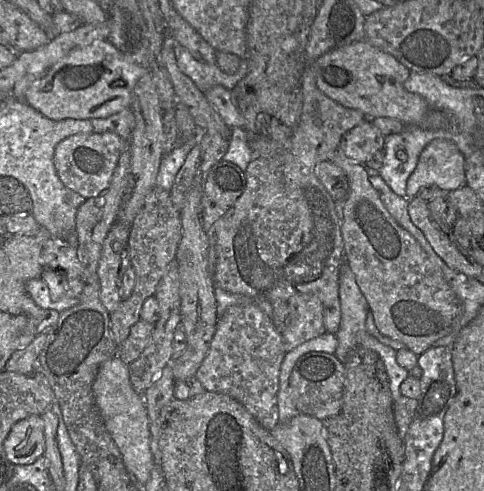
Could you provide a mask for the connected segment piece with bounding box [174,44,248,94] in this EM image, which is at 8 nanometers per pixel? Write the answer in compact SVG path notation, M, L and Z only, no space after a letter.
M174 45L174 52L179 70L190 78L203 94L218 85L229 91L233 90L248 71L247 60L240 59L238 71L234 74L227 74L221 71L217 63L206 64L197 61L188 50L179 45Z

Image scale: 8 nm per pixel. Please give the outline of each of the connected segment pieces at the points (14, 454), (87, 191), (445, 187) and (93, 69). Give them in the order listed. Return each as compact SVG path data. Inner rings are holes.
M31 415L16 422L4 441L4 451L13 465L29 465L45 451L44 420Z
M113 132L75 134L59 142L54 151L54 166L61 182L87 198L98 196L107 188L122 151L128 143Z
M446 139L431 142L421 153L413 173L407 181L406 198L419 196L421 190L430 185L436 185L443 191L454 191L466 185L466 160L458 146Z
M107 40L72 50L27 89L24 101L51 120L104 119L130 107L132 91L146 68L128 61Z

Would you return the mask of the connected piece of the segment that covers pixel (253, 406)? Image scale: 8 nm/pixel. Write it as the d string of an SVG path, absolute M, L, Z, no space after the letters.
M257 305L230 306L218 317L209 350L195 377L206 391L226 394L241 403L270 432L279 420L279 373L285 354L281 334Z

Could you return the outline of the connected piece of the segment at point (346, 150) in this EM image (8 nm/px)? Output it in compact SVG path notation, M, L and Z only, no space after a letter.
M367 119L343 136L340 151L365 165L377 151L384 150L384 146L385 136Z

